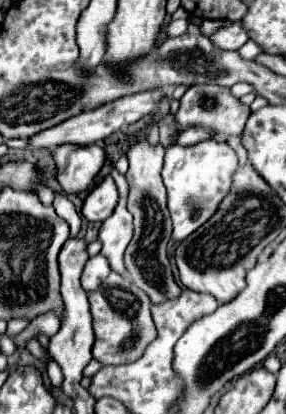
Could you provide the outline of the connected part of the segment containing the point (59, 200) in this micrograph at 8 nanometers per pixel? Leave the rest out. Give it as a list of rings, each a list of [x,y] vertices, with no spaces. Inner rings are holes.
[[[55,191],[53,207],[55,207],[57,215],[59,215],[59,217],[63,217],[63,219],[69,223],[69,227],[71,227],[71,235],[69,235],[69,239],[71,239],[71,237],[77,237],[79,227],[81,227],[81,219],[79,219],[79,215],[77,215],[77,211],[75,211],[73,203],[67,199],[67,195],[63,195],[63,193],[57,193],[57,191]]]

